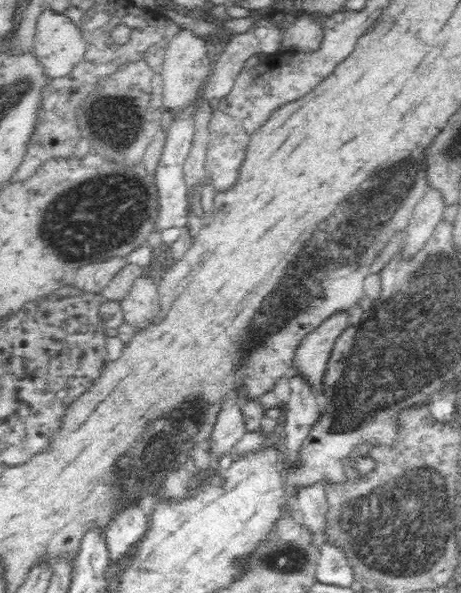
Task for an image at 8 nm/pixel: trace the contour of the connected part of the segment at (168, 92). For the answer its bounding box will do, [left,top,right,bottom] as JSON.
[162,28,211,113]

